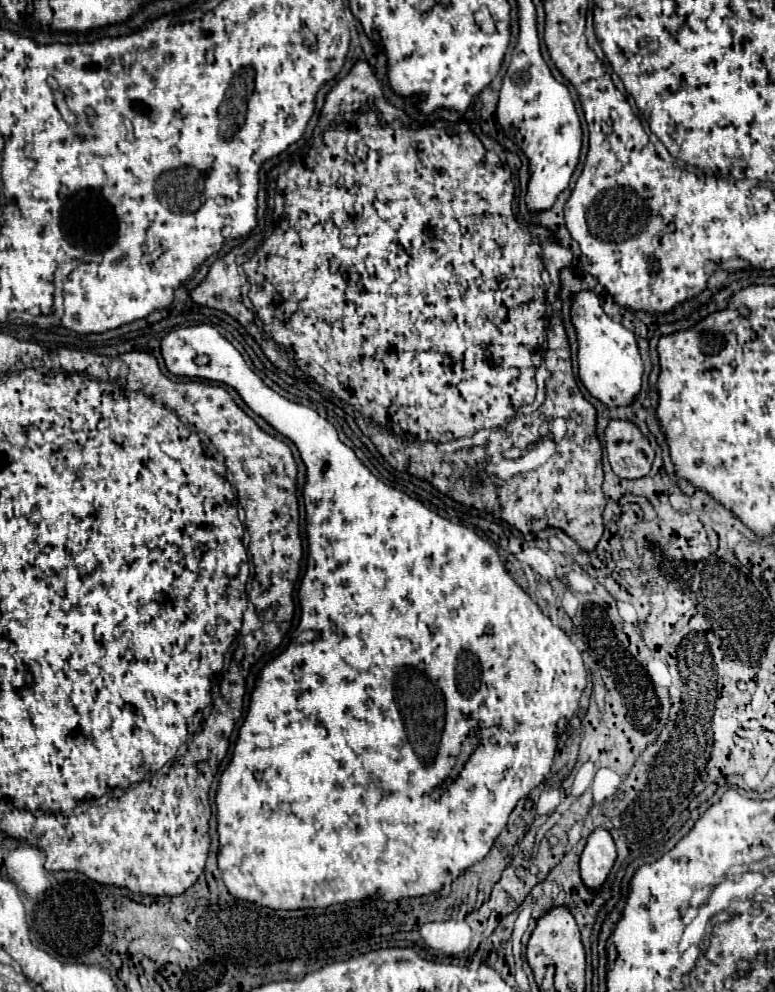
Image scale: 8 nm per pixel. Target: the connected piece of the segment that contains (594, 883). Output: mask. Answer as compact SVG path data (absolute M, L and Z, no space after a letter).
M594 829L580 855L580 875L586 887L600 889L616 861L614 839L608 829Z

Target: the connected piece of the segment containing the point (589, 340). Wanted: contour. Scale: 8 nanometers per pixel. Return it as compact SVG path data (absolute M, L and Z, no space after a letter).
M582 289L570 295L572 325L578 337L578 375L592 397L600 399L606 407L630 405L642 385L642 359L634 335L620 323L614 323L600 307L594 291Z

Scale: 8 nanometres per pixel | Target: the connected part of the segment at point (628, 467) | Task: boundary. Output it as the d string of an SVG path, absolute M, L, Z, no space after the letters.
M612 419L604 429L604 439L612 471L618 477L638 479L650 473L654 449L634 423Z

